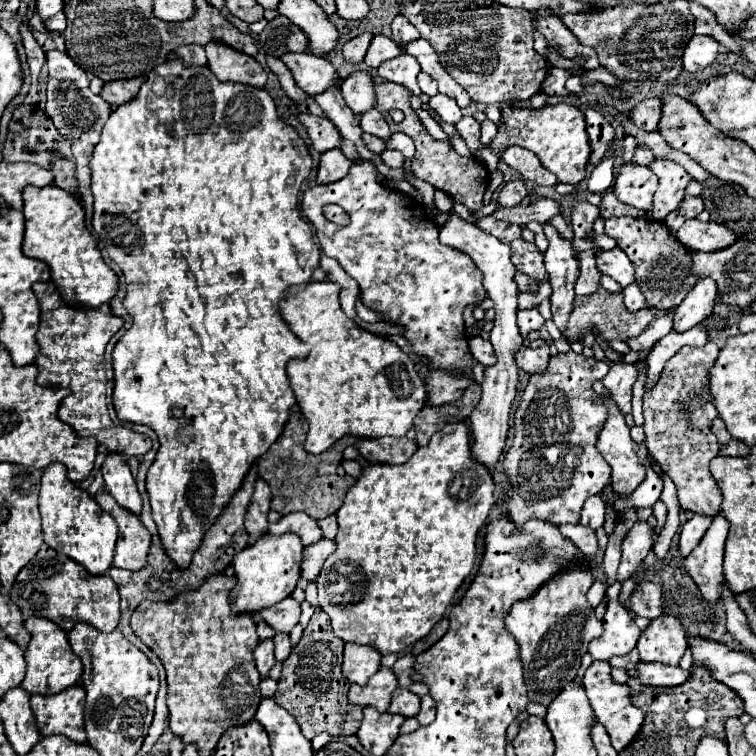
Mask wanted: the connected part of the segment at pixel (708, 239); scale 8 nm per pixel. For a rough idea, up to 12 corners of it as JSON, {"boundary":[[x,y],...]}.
{"boundary":[[689,220],[677,240],[689,250],[717,252],[739,236],[715,222]]}

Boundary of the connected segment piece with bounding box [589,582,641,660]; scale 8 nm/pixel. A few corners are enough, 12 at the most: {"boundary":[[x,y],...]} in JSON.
{"boundary":[[622,582],[607,589],[603,634],[589,644],[593,660],[625,656],[641,636],[618,600]]}

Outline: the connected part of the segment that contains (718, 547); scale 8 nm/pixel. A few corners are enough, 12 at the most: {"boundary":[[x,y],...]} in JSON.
{"boundary":[[715,516],[683,566],[709,604],[725,584],[729,522]]}

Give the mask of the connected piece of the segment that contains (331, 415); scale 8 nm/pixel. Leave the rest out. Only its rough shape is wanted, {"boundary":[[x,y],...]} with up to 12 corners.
{"boundary":[[339,286],[281,316],[311,354],[287,364],[305,450],[401,438],[425,404],[415,362],[361,330]]}

